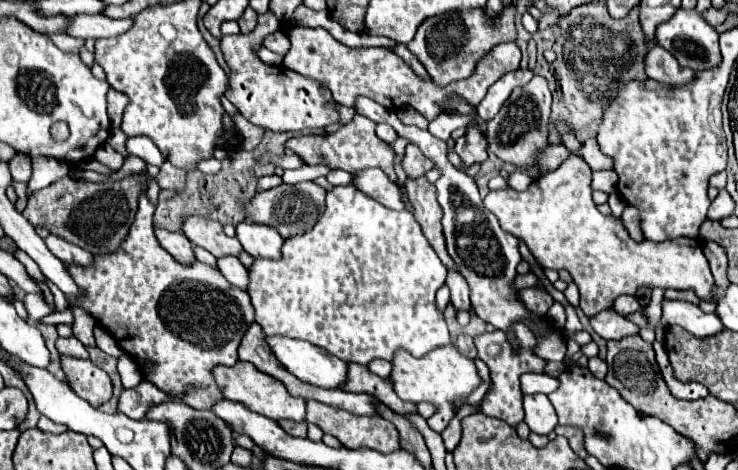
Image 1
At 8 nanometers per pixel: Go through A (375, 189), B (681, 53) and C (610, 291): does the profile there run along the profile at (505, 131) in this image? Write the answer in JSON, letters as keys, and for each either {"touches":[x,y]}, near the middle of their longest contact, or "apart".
{"A":"apart","B":"apart","C":{"touches":[561,163]}}

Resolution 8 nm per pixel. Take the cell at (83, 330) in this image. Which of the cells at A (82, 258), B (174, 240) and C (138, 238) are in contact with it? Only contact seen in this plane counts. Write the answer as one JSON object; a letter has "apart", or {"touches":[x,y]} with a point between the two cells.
{"A":"apart","B":"apart","C":{"touches":[87,312]}}

